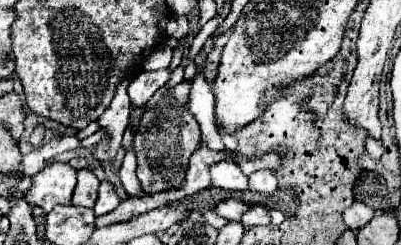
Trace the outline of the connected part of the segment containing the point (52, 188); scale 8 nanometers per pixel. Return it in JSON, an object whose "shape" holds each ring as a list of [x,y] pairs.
{"shape":[[[52,163],[44,171],[32,175],[32,189],[26,193],[26,201],[49,213],[56,203],[70,203],[74,187],[76,169],[72,169],[68,163]]]}

